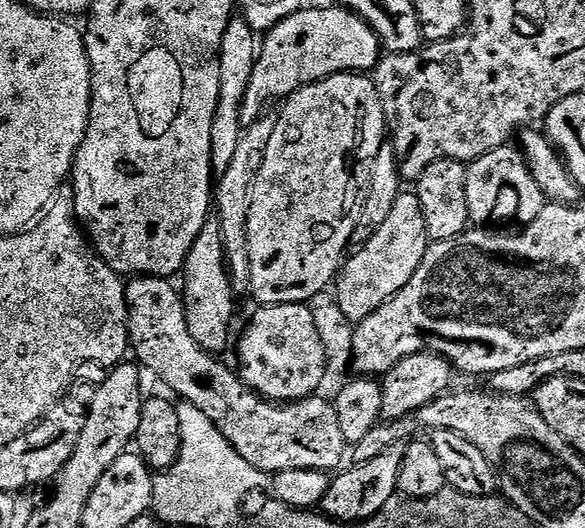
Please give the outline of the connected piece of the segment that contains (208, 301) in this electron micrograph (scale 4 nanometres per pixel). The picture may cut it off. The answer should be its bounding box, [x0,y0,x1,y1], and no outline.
[186,231,232,354]

